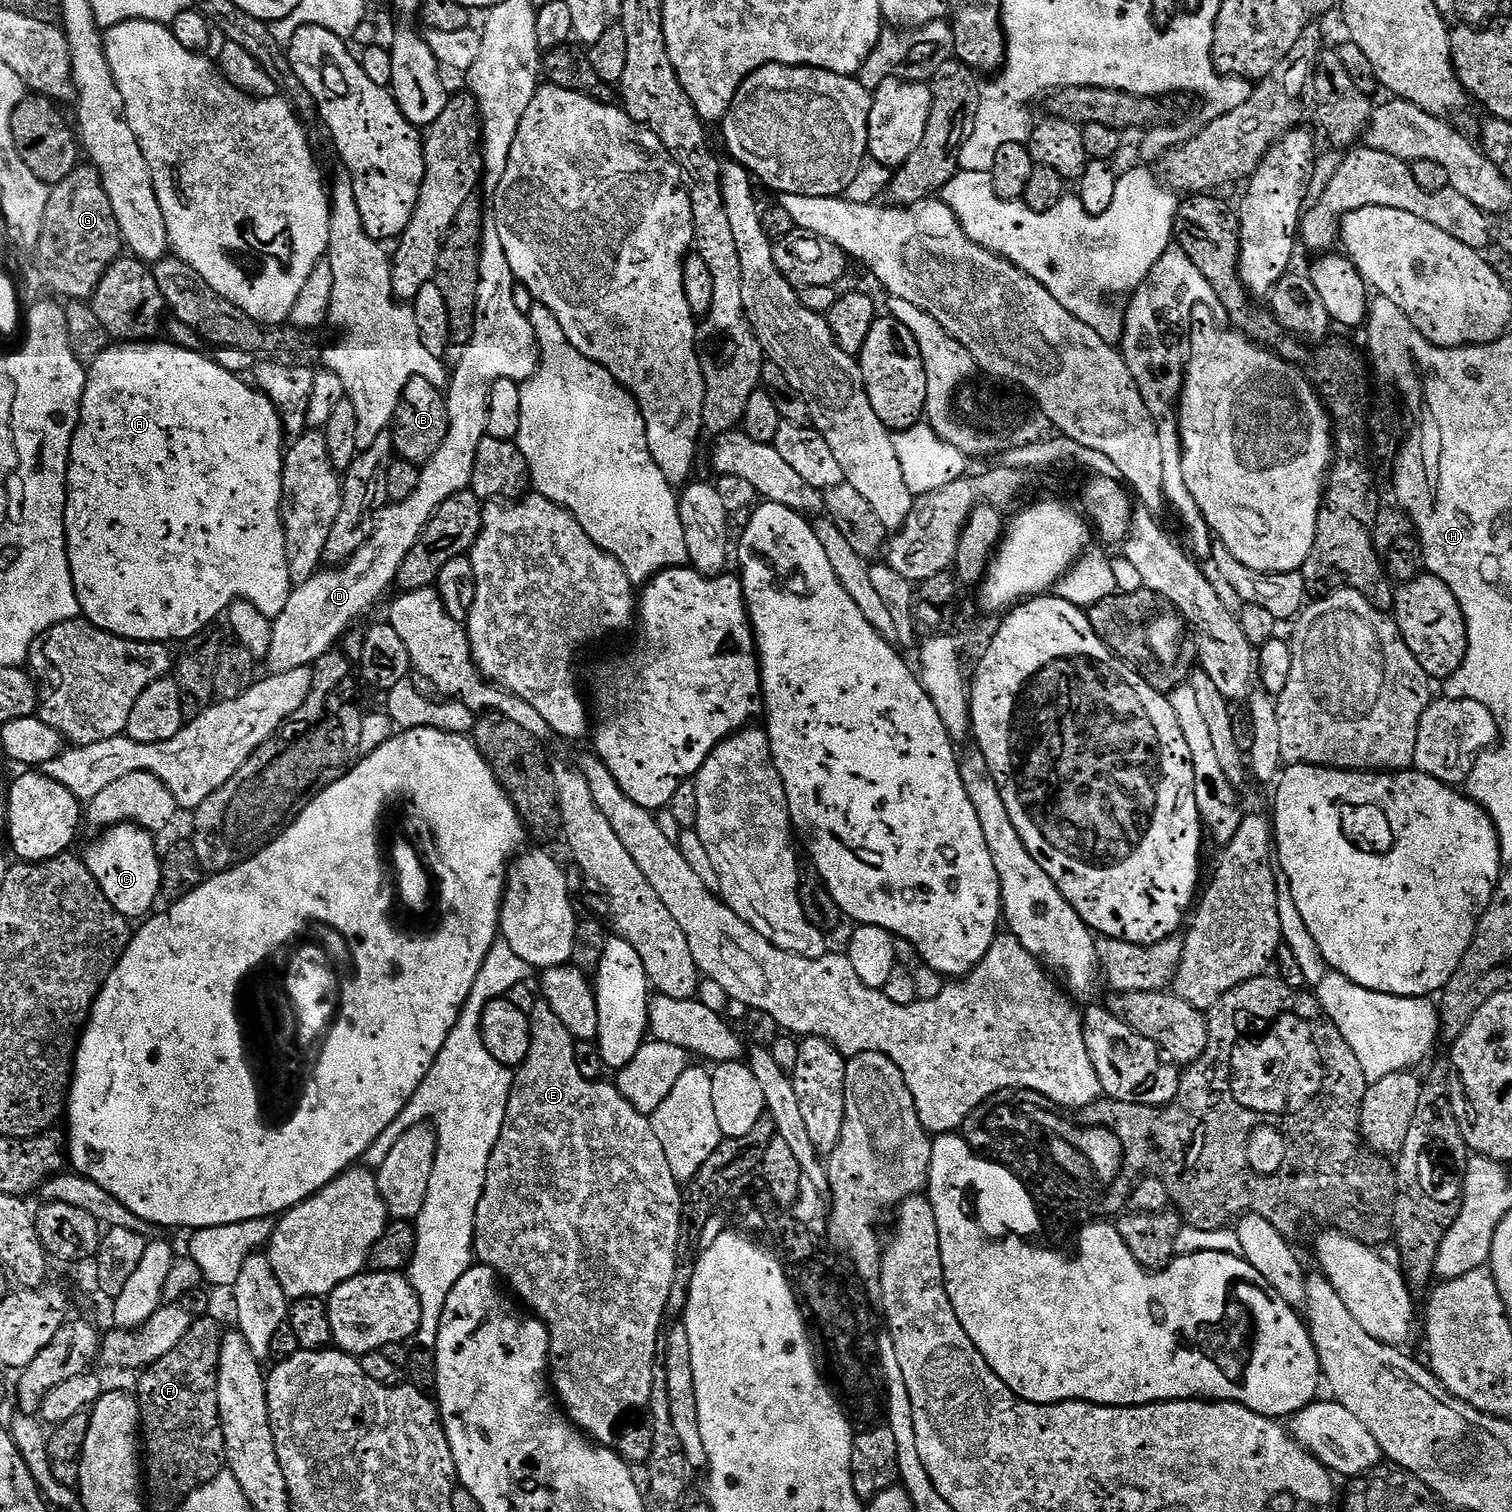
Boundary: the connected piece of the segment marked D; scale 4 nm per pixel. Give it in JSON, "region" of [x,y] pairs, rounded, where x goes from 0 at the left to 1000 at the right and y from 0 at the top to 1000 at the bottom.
{"region":[[[327,145],[320,146],[319,163],[317,163],[317,186],[316,187],[316,200],[315,200],[315,212],[312,223],[309,229],[305,232],[304,237],[301,239],[298,246],[298,253],[295,257],[296,263],[296,286],[290,295],[290,300],[284,303],[283,306],[278,310],[276,324],[269,329],[269,332],[257,333],[251,339],[247,353],[231,369],[230,372],[224,377],[212,377],[206,381],[202,385],[195,387],[192,393],[192,398],[189,398],[189,403],[180,410],[180,424],[177,428],[176,437],[178,445],[197,443],[208,440],[216,431],[223,428],[224,424],[233,415],[233,413],[240,405],[243,405],[251,397],[251,394],[262,386],[262,380],[271,364],[280,353],[280,349],[284,343],[298,329],[304,325],[310,325],[313,313],[313,304],[316,303],[316,292],[323,288],[323,264],[327,253],[330,251],[340,251],[349,253],[354,247],[354,243],[358,243],[357,228],[354,227],[354,222],[352,218],[351,211],[340,200],[340,192],[343,187],[341,182],[337,179],[337,173],[335,171],[335,165],[332,165],[332,157],[329,155]]]}

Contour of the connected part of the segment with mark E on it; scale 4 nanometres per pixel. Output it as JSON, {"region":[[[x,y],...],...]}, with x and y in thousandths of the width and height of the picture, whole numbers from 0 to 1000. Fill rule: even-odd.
{"region":[[[355,663],[353,668],[350,671],[351,676],[351,697],[348,697],[348,700],[344,706],[341,707],[339,712],[339,720],[337,721],[337,726],[335,731],[335,739],[332,742],[332,747],[329,750],[329,755],[327,758],[327,761],[324,763],[324,769],[321,774],[321,784],[319,792],[316,795],[316,800],[313,806],[313,811],[315,812],[315,819],[313,821],[313,831],[319,838],[326,839],[328,843],[331,845],[334,850],[336,849],[339,852],[338,854],[343,858],[343,862],[347,862],[350,868],[357,873],[362,878],[362,904],[364,905],[364,915],[366,919],[367,923],[369,924],[370,928],[372,929],[372,933],[374,935],[376,940],[380,942],[384,947],[388,948],[394,954],[397,956],[402,956],[405,954],[406,948],[408,946],[410,938],[415,935],[417,931],[425,932],[430,927],[431,924],[431,917],[433,917],[433,903],[435,901],[435,890],[438,886],[438,878],[437,881],[437,875],[440,871],[440,866],[442,859],[443,858],[443,851],[446,847],[446,840],[447,839],[447,825],[450,821],[450,804],[451,803],[451,783],[446,779],[444,776],[446,771],[440,767],[440,761],[438,761],[438,755],[435,755],[435,750],[433,750],[433,745],[429,739],[425,738],[422,734],[419,734],[419,731],[417,731],[417,729],[414,729],[414,726],[411,726],[411,724],[408,721],[407,716],[397,716],[397,714],[388,714],[385,713],[385,710],[382,710],[382,705],[380,705],[380,694],[381,694],[381,688],[377,684],[377,681],[374,681],[374,679],[372,679],[372,675],[369,674],[369,671],[366,671],[366,668],[364,668],[364,665],[359,663]]]}

